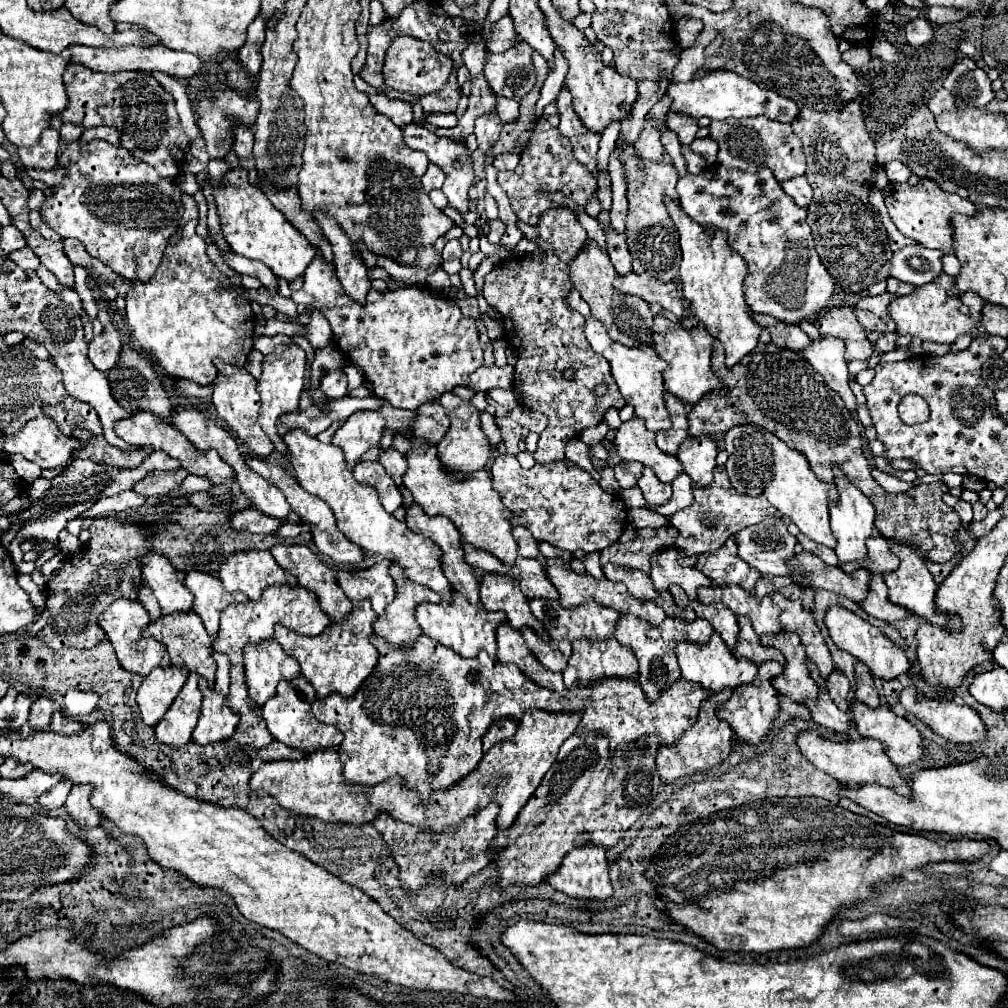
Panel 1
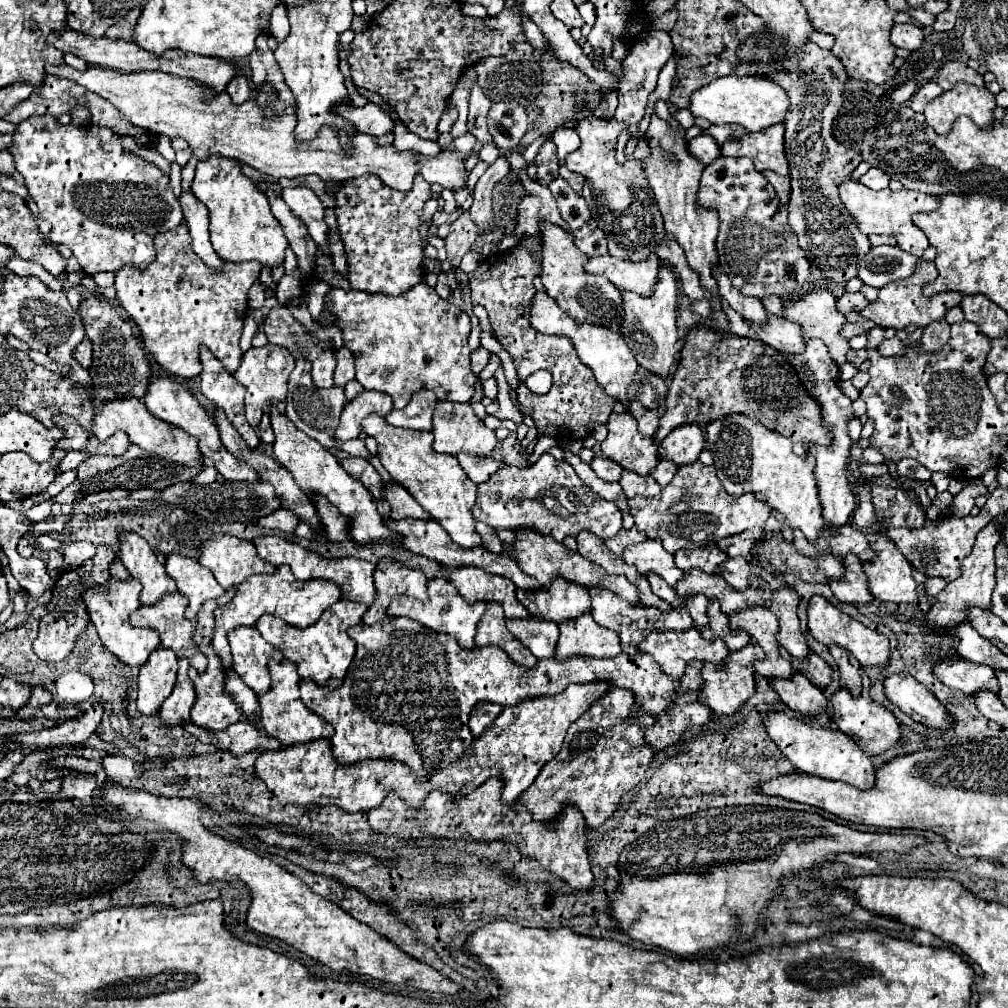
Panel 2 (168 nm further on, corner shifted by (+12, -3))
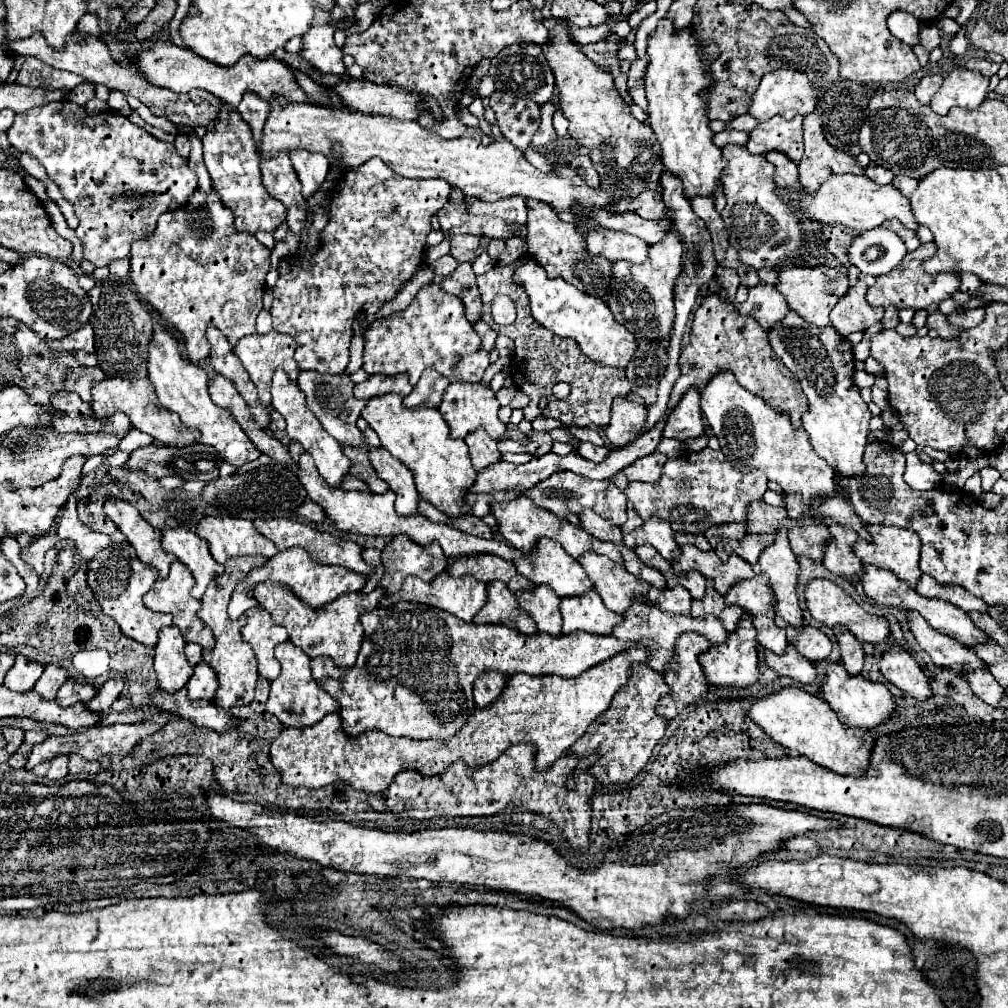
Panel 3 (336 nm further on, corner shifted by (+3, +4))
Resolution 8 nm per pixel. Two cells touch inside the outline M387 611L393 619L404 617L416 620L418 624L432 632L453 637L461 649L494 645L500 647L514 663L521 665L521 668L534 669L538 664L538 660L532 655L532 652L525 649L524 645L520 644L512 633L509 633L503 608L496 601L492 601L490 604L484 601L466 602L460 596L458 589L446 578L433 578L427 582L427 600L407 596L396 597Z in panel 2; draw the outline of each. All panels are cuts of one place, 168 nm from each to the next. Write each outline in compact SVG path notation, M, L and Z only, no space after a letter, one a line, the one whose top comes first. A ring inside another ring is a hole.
M433 578L427 582L427 600L407 596L396 597L387 611L393 619L404 617L416 620L418 624L432 632L453 637L461 649L474 649L478 624L488 608L489 604L484 601L466 602L450 580Z
M496 601L489 604L489 608L480 619L475 636L475 646L488 645L500 647L514 663L521 665L521 668L534 669L538 664L532 652L525 649L524 645L509 633L503 608Z

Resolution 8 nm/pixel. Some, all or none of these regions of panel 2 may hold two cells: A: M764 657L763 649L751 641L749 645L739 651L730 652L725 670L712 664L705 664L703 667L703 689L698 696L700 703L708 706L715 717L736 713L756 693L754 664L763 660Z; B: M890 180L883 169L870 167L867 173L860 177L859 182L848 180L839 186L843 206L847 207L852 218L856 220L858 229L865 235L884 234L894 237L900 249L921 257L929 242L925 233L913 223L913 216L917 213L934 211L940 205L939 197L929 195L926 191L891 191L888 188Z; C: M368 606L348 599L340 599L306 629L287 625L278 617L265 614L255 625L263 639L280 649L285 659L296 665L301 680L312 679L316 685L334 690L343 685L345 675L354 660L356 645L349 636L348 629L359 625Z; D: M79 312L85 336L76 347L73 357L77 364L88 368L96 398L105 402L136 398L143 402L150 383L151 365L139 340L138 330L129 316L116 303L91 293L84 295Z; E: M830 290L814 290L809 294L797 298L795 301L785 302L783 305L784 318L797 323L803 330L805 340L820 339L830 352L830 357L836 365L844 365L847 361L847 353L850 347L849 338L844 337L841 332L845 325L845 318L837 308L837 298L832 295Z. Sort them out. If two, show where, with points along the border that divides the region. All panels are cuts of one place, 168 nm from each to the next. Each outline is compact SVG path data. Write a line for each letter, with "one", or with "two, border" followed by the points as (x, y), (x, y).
A: one
B: two, border (859, 182), (874, 190), (887, 188)
C: one
D: two, border (85, 336), (89, 339), (92, 346), (92, 358), (88, 368)
E: one

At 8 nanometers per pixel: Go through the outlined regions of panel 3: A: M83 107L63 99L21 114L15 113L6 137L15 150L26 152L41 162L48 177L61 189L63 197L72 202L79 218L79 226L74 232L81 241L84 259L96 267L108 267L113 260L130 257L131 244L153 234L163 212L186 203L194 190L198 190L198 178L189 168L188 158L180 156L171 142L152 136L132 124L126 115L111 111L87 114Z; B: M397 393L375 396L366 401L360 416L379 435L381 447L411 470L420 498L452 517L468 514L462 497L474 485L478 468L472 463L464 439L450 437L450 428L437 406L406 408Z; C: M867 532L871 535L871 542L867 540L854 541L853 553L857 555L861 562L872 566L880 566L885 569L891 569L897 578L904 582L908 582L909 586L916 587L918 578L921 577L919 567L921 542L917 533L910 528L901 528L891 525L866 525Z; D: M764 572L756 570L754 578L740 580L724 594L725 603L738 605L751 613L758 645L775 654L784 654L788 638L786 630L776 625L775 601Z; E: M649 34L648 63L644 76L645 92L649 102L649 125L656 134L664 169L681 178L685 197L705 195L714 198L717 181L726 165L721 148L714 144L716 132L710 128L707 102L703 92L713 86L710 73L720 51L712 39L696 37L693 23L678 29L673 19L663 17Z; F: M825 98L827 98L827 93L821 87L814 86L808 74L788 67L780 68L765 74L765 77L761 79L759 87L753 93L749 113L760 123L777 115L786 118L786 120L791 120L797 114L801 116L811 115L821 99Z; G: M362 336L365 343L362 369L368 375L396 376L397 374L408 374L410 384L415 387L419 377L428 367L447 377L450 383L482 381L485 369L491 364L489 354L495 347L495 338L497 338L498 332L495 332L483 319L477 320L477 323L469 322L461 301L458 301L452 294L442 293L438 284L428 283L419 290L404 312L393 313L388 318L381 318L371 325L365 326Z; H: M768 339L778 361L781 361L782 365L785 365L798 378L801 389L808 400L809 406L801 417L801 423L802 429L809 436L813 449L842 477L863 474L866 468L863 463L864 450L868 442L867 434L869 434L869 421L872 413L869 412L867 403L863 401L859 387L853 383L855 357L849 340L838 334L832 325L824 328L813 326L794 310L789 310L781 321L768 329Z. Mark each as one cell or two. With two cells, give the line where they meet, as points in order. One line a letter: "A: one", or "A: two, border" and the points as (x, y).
A: one
B: one
C: one
D: one
E: one
F: one
G: two, border (472, 323), (472, 328), (480, 337), (481, 344), (489, 352)
H: one

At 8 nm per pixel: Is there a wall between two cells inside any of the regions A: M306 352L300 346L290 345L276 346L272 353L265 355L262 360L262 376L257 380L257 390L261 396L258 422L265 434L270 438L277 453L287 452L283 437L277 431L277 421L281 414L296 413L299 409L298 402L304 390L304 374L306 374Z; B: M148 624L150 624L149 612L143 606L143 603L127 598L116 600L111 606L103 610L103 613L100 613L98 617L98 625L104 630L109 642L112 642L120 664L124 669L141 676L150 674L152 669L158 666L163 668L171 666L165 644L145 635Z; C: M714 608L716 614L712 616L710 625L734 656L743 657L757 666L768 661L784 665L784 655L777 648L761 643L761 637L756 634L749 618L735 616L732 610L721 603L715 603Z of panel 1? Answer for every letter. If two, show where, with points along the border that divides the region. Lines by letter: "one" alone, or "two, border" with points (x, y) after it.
A: one
B: one
C: two, border (737, 617), (738, 630), (733, 651)

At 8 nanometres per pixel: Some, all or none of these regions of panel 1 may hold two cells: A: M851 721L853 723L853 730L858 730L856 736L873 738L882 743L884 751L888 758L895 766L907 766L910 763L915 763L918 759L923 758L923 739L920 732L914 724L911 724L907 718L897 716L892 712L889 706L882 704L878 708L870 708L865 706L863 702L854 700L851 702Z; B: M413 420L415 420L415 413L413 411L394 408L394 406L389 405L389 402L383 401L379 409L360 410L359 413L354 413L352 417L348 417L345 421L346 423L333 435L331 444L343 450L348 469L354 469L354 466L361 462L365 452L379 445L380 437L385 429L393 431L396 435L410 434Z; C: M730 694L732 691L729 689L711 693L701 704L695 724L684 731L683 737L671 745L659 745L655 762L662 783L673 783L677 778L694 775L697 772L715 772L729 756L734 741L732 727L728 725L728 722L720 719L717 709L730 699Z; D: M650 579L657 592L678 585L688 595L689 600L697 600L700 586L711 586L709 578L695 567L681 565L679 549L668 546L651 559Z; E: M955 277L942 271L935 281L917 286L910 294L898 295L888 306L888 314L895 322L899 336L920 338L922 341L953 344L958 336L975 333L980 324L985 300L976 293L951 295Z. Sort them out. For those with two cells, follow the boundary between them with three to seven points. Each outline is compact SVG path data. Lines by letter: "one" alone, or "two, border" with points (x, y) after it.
A: one
B: one
C: one
D: one
E: one

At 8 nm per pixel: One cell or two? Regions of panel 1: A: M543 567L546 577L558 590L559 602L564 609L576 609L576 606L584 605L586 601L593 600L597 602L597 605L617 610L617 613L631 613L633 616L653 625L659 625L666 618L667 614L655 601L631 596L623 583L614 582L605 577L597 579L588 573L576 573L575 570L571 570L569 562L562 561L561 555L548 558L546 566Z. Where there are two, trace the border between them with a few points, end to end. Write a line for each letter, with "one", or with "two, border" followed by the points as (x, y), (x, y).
A: one

